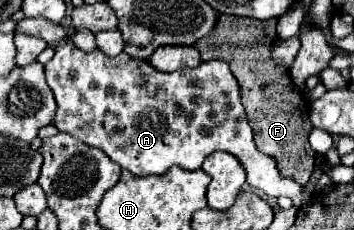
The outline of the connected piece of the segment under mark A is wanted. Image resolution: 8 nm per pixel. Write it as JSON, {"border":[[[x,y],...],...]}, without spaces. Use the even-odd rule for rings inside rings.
{"border":[[[61,42],[55,46],[53,60],[45,64],[45,76],[57,100],[57,114],[53,118],[57,130],[103,150],[113,162],[129,170],[133,176],[159,176],[165,174],[171,166],[195,170],[201,168],[203,160],[211,152],[223,150],[233,154],[243,164],[247,172],[247,182],[263,190],[267,196],[287,196],[293,200],[297,210],[299,206],[307,206],[307,202],[311,202],[313,198],[313,192],[305,190],[291,178],[281,176],[275,160],[255,148],[253,130],[241,104],[239,84],[227,62],[213,60],[203,62],[197,68],[159,72],[147,60],[135,60],[125,52],[121,52],[119,56],[105,56],[101,50],[81,52],[71,42]]]}

